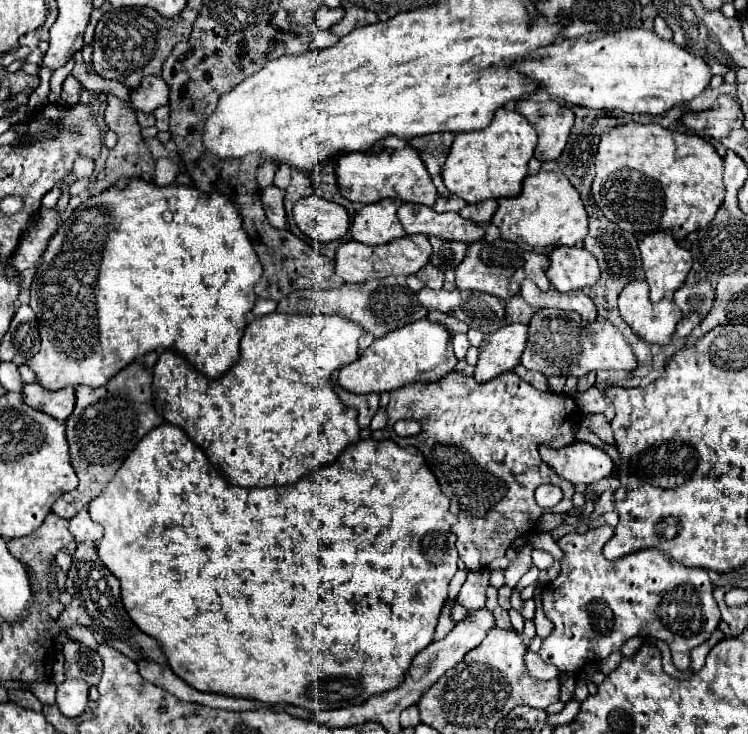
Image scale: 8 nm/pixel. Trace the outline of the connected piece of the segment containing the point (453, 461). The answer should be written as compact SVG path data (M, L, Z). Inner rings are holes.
M450 371L434 383L412 383L390 391L388 411L388 431L392 439L400 445L414 445L426 457L430 471L438 477L442 493L450 499L450 513L458 517L452 533L456 535L456 549L468 571L478 571L486 567L492 559L504 557L506 549L516 537L528 535L536 521L546 513L534 501L534 491L542 483L558 485L564 491L564 499L552 509L554 513L566 513L572 507L574 487L562 479L546 479L548 471L538 455L538 445L554 445L558 449L568 447L576 439L576 429L582 417L580 407L570 395L556 395L548 391L538 391L530 383L522 381L514 371L508 371L488 383L476 383L474 377ZM398 419L418 421L422 431L414 437L398 437L392 425Z

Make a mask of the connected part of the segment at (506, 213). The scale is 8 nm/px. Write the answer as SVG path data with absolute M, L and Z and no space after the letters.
M546 171L528 175L518 197L500 199L498 211L490 223L500 229L502 239L540 255L550 255L556 247L582 245L588 235L588 215L578 191L562 173Z

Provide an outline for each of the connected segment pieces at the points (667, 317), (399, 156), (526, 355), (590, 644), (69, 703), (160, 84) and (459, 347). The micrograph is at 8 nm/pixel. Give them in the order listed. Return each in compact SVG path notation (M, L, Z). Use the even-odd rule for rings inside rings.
M646 281L628 283L618 297L618 309L638 337L656 345L670 343L676 323L682 317L682 311L670 299L652 303Z
M398 137L376 141L364 153L348 153L338 159L336 177L340 193L358 205L376 203L382 199L400 199L404 203L420 203L432 207L436 203L436 187L426 173L426 165L416 149Z
M542 309L532 317L528 325L528 343L522 353L522 365L532 371L542 371L544 375L582 377L600 369L634 371L636 357L630 345L624 341L620 329L610 321L594 321L584 325L576 313L562 315L558 309Z
M604 525L588 529L586 533L568 533L558 541L560 549L564 551L562 571L542 591L542 607L554 629L544 639L538 655L546 663L556 665L560 671L578 673L588 661L606 659L610 653L620 651L626 639L638 635L668 643L672 651L672 663L680 671L686 671L690 667L690 651L704 643L720 623L718 605L712 597L714 585L708 577L708 571L702 567L686 567L674 559L668 559L660 549L646 549L632 553L630 557L608 561L602 555L602 547L613 535L614 528Z
M64 679L56 687L56 705L66 717L78 717L88 705L88 685L82 679Z
M158 75L146 77L146 81L142 81L140 89L130 91L130 103L136 111L138 109L140 111L154 111L162 105L168 105L168 97L170 97L170 87Z
M454 335L454 337L452 337L452 345L454 345L456 357L458 357L458 359L464 359L464 357L466 357L466 351L468 351L468 347L470 347L468 337L466 337L466 335Z

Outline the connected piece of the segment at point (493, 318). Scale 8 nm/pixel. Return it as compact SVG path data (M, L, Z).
M424 287L418 293L418 299L428 309L442 311L464 321L468 327L482 331L484 335L498 331L506 325L506 309L498 297L480 291L446 291L446 289L428 289Z

